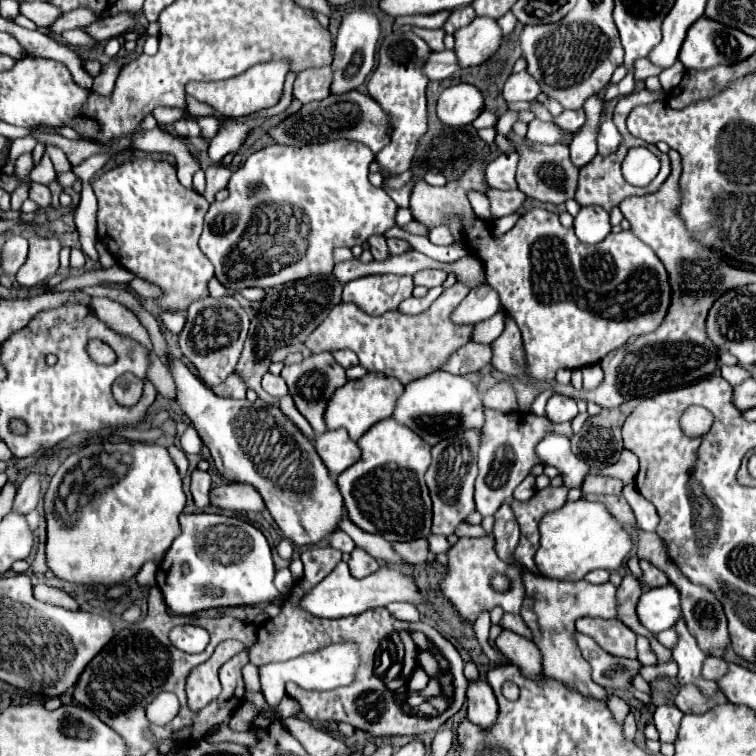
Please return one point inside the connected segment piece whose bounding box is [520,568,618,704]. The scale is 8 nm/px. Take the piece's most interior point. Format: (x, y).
(551, 607)

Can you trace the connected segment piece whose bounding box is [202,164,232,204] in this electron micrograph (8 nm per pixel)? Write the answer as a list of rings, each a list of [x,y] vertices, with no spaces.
[[[214,164],[214,166],[210,166],[208,170],[206,170],[206,190],[204,190],[204,198],[212,204],[214,202],[214,194],[218,192],[218,190],[222,190],[222,188],[226,188],[226,184],[228,184],[228,180],[230,180],[230,168],[226,168],[226,166],[222,166],[222,164]]]

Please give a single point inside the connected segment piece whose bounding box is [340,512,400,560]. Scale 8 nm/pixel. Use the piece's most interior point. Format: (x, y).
(376, 546)

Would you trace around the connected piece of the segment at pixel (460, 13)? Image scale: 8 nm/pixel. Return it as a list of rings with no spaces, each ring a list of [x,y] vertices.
[[[468,6],[468,8],[456,8],[456,10],[450,14],[450,18],[446,20],[444,30],[446,30],[448,34],[454,34],[458,28],[468,26],[474,18],[476,18],[476,12],[474,12],[472,6]]]

